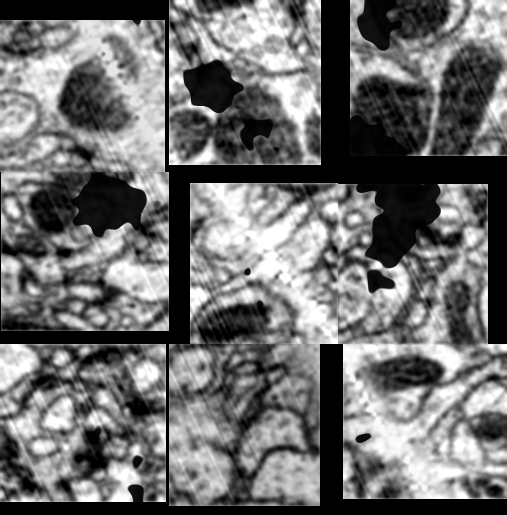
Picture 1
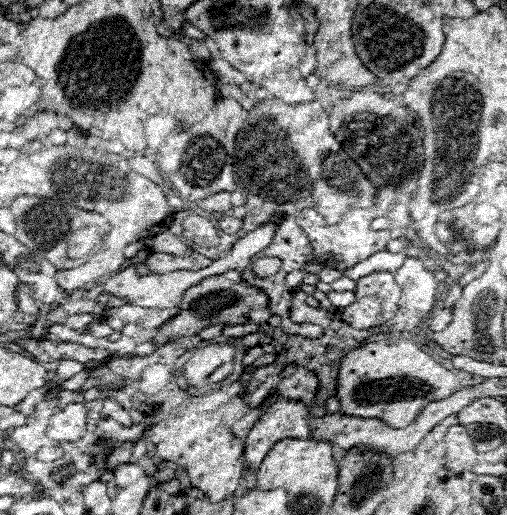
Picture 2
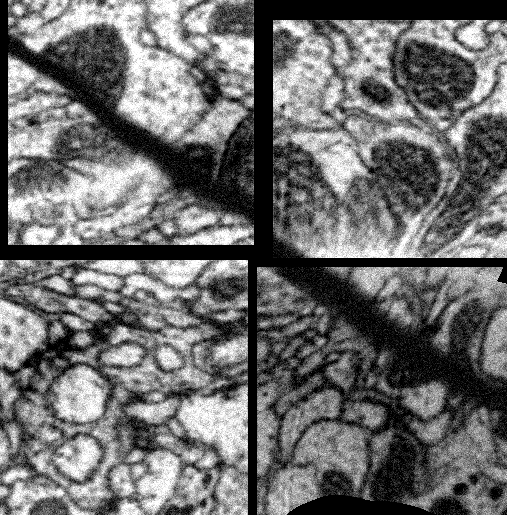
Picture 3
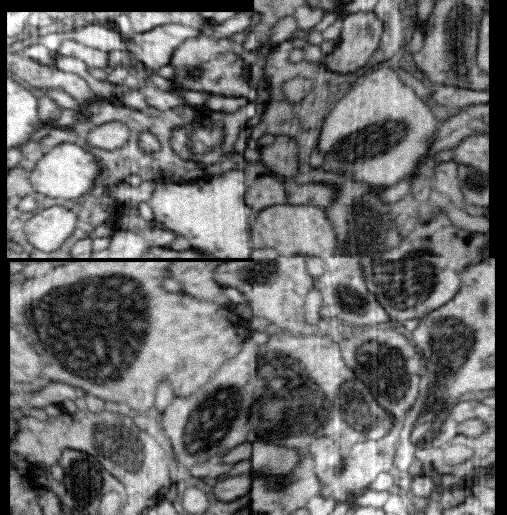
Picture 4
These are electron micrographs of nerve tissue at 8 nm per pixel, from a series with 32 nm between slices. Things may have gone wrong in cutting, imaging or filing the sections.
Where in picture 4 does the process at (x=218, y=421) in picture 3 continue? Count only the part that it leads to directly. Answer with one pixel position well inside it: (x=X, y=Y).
(x=211, y=215)

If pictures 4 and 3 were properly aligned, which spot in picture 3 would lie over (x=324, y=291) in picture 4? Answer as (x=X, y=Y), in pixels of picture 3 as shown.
(x=347, y=82)

